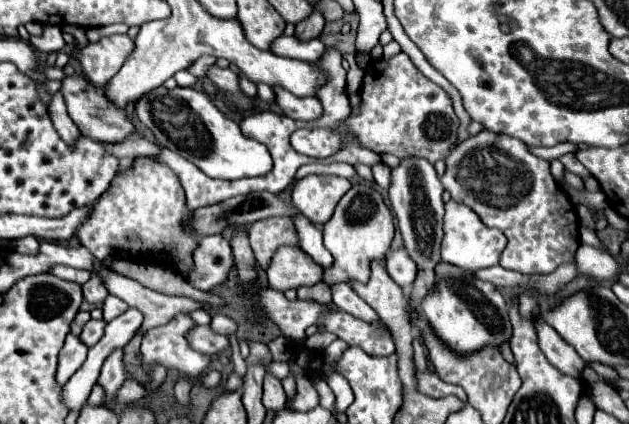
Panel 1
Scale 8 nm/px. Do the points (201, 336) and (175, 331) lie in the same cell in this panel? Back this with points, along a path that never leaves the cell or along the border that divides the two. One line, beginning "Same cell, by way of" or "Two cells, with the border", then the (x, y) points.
Two cells, with the border (196, 325), (186, 334), (187, 341), (194, 350), (197, 350), (199, 353), (204, 353), (205, 355), (210, 355), (212, 358)

